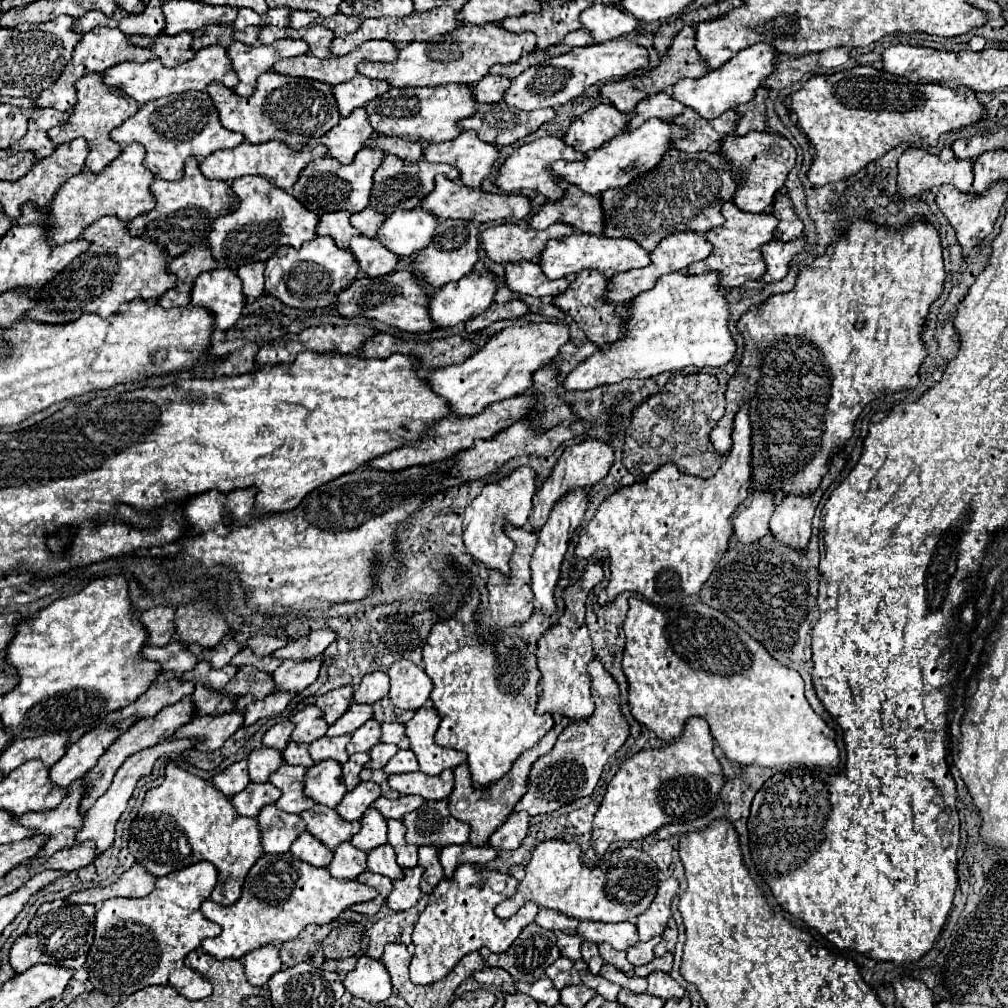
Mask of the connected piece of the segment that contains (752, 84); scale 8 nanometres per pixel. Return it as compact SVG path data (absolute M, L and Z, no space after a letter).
M755 43L743 51L739 51L733 59L729 59L719 69L713 69L705 73L699 79L681 79L671 87L671 97L685 107L691 107L697 111L703 119L715 119L727 109L735 109L737 105L749 103L755 95L755 89L761 85L761 81L771 75L775 69L775 57L777 51L769 43Z

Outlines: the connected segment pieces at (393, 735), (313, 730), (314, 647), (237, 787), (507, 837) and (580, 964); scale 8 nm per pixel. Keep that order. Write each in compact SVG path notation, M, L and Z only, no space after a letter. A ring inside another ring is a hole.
M383 723L383 743L395 743L401 749L409 749L409 739L405 735L405 725L401 723Z
M305 705L297 715L291 717L291 721L295 723L291 739L299 743L313 743L315 739L323 737L329 729L327 721L323 719L323 711L317 705Z
M317 629L309 635L303 635L299 639L289 641L285 647L277 649L273 655L279 659L311 659L315 655L321 655L327 645L331 645L337 639L337 633L331 629Z
M247 759L229 765L225 771L213 777L213 785L227 797L241 793L249 783L251 781L249 781L249 771L247 771Z
M519 811L519 813L511 813L507 823L503 823L491 837L489 837L489 845L497 851L513 851L521 845L521 841L527 835L527 827L529 827L529 815L527 811Z
M559 957L553 965L547 967L547 977L555 983L557 989L563 989L563 987L581 983L579 979L581 969L587 969L587 963L583 959L573 961L569 957Z

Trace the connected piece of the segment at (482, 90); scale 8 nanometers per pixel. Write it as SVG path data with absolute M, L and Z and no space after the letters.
M485 75L479 83L471 87L477 103L499 103L503 99L503 91L509 87L509 79L499 79L493 75Z

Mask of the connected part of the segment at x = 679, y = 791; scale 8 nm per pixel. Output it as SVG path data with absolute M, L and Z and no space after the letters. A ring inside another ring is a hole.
M691 717L677 741L667 747L639 751L619 765L619 771L607 785L599 811L595 813L591 847L585 851L585 861L599 861L613 841L643 839L661 825L685 823L705 815L715 805L721 785L723 773L713 755L709 725L701 717Z

